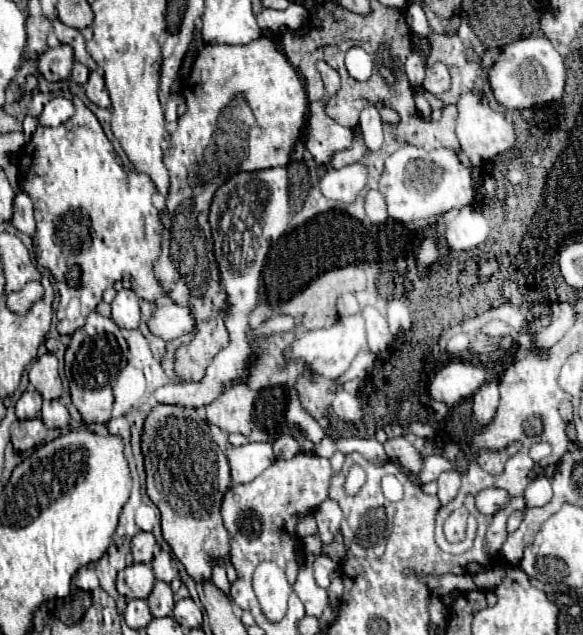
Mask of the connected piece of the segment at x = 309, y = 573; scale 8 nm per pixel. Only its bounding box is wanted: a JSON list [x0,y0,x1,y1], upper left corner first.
[294,553,328,617]

